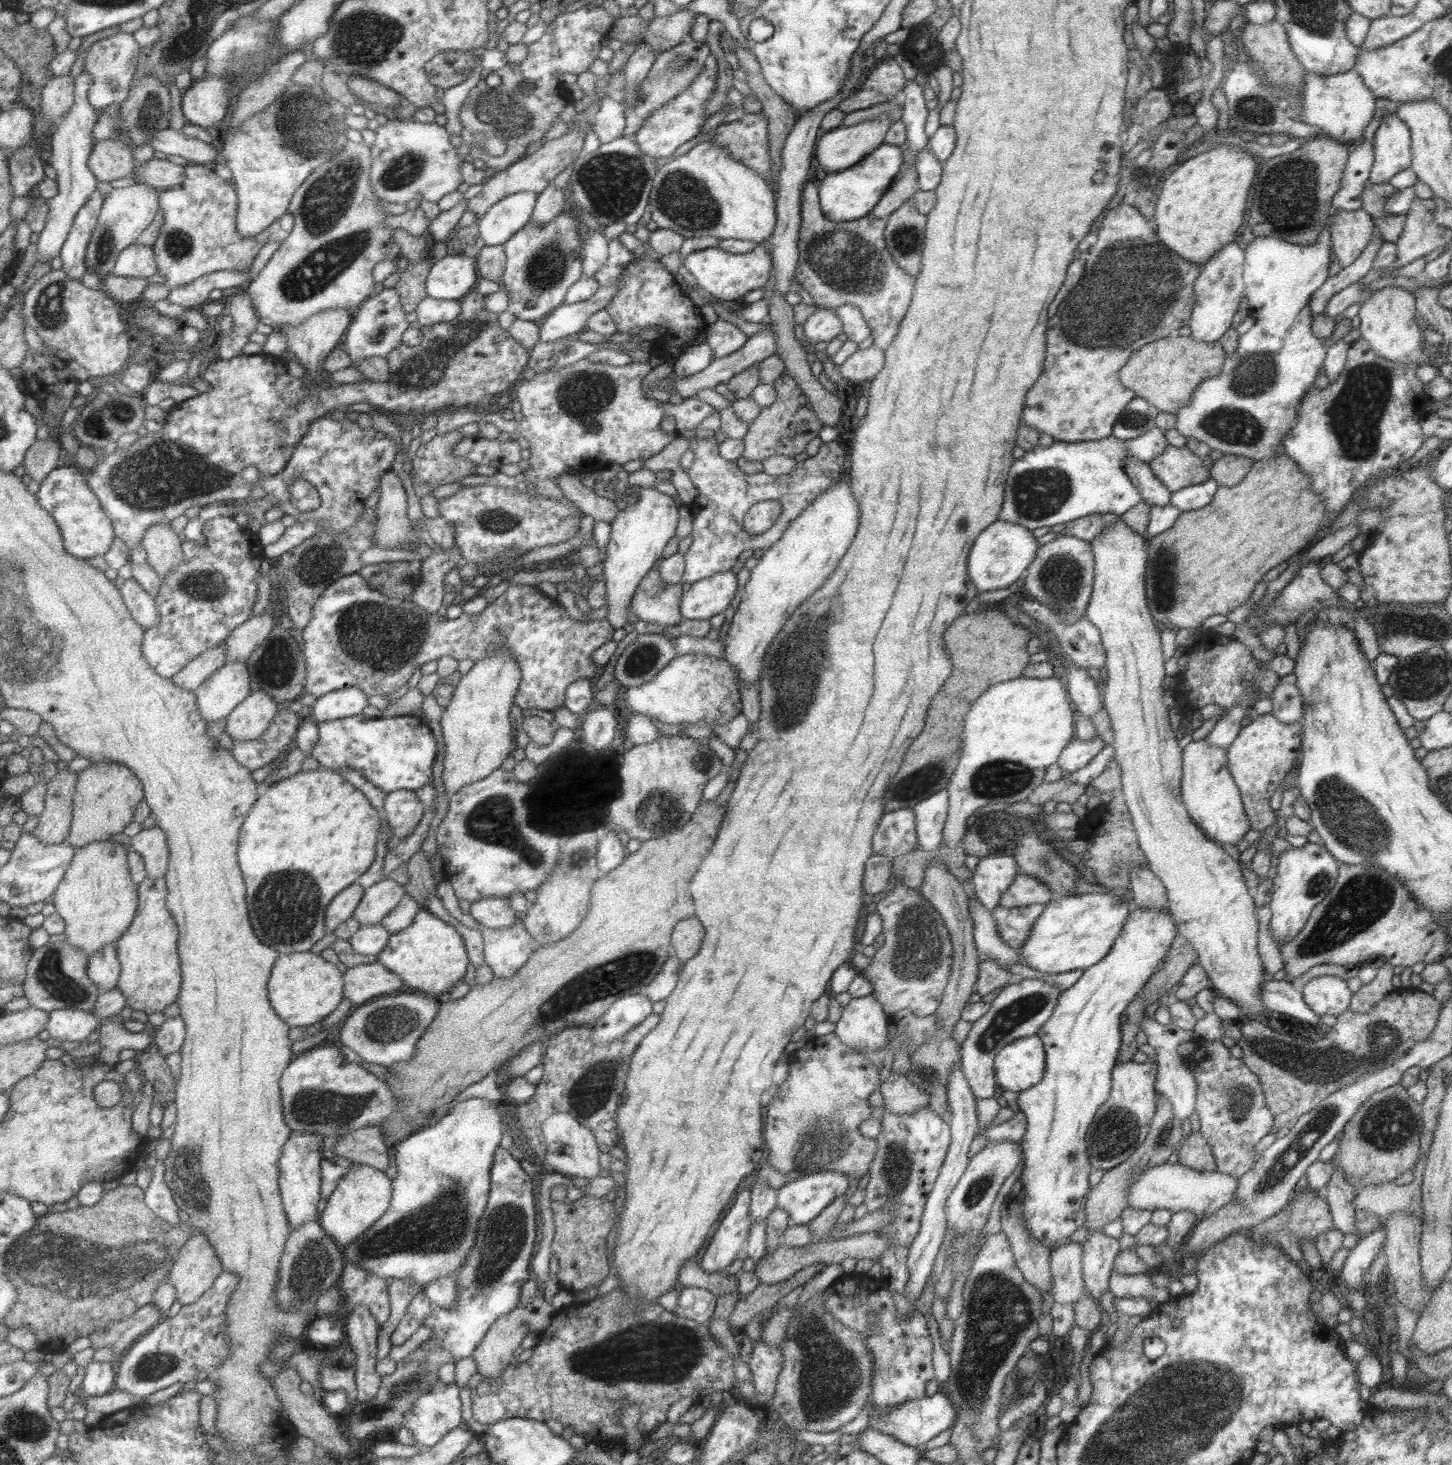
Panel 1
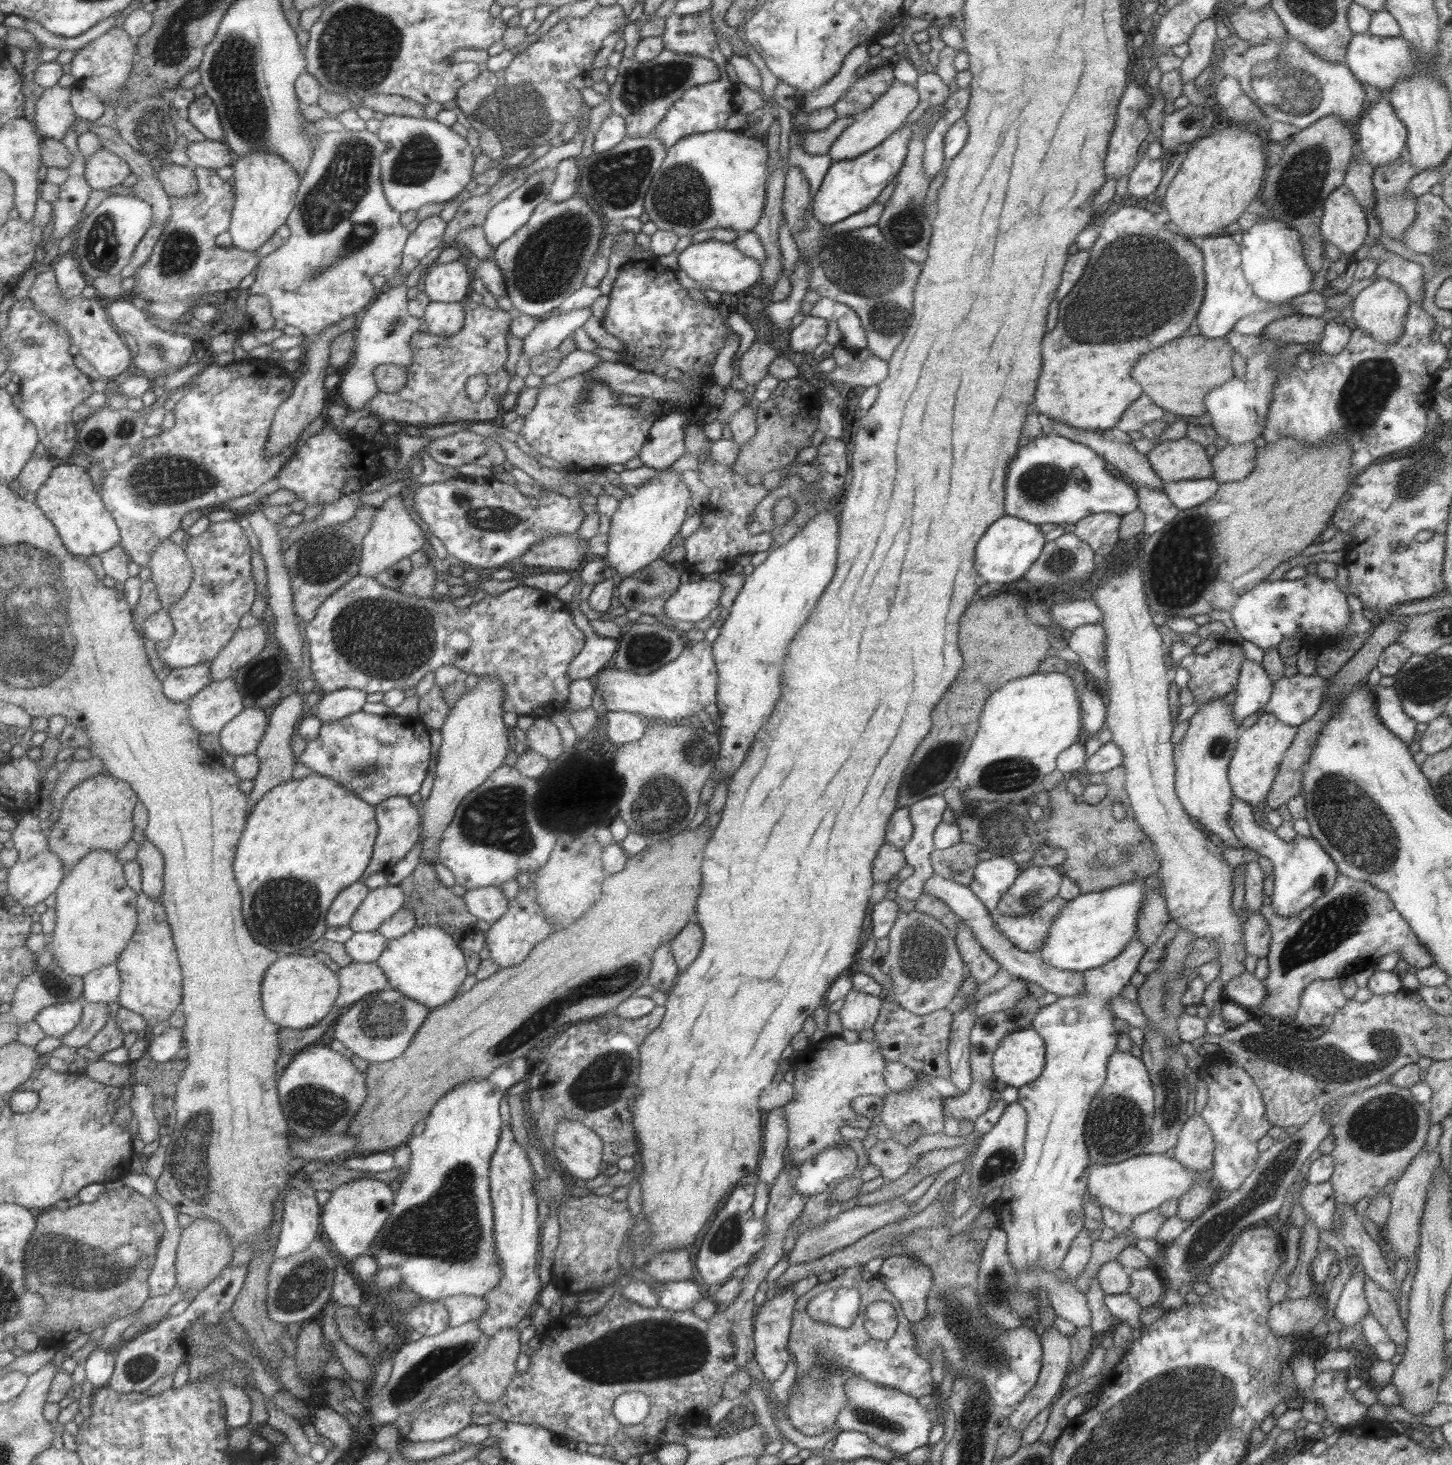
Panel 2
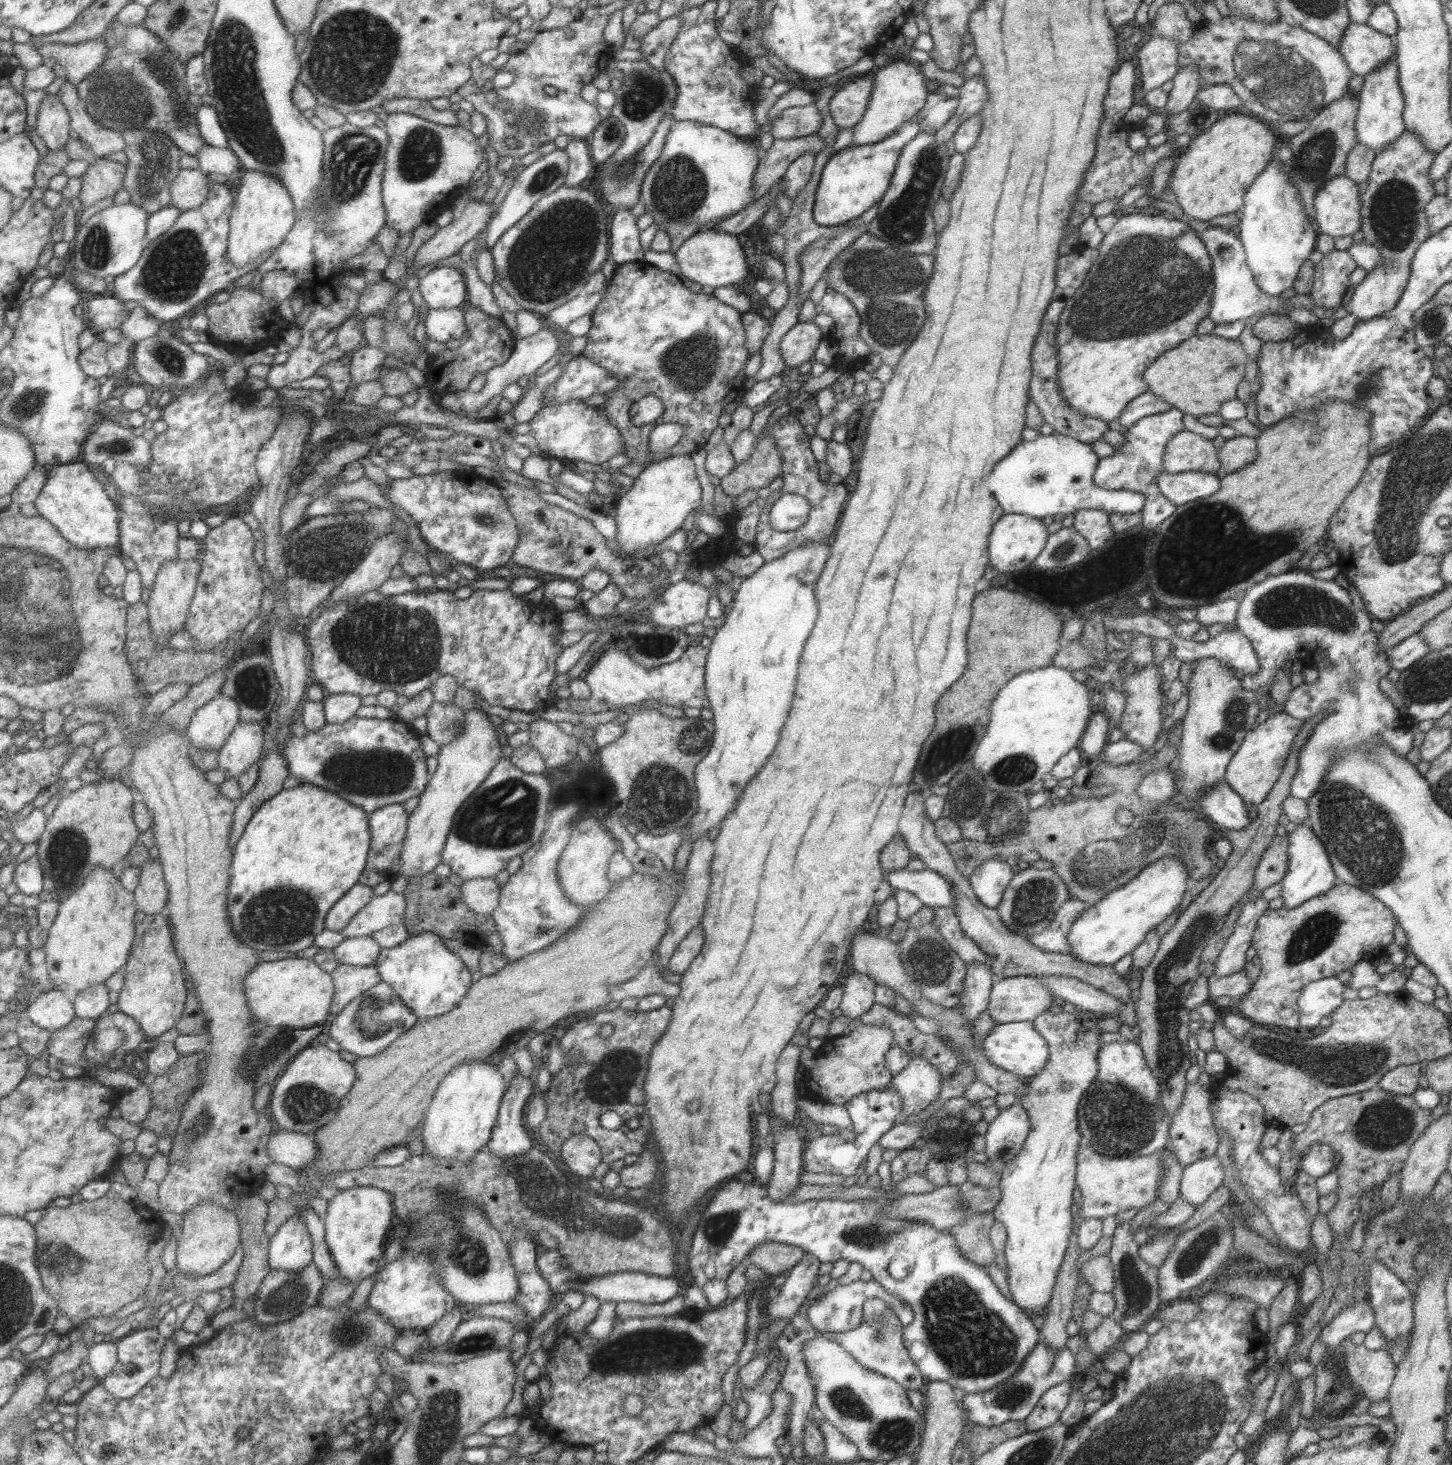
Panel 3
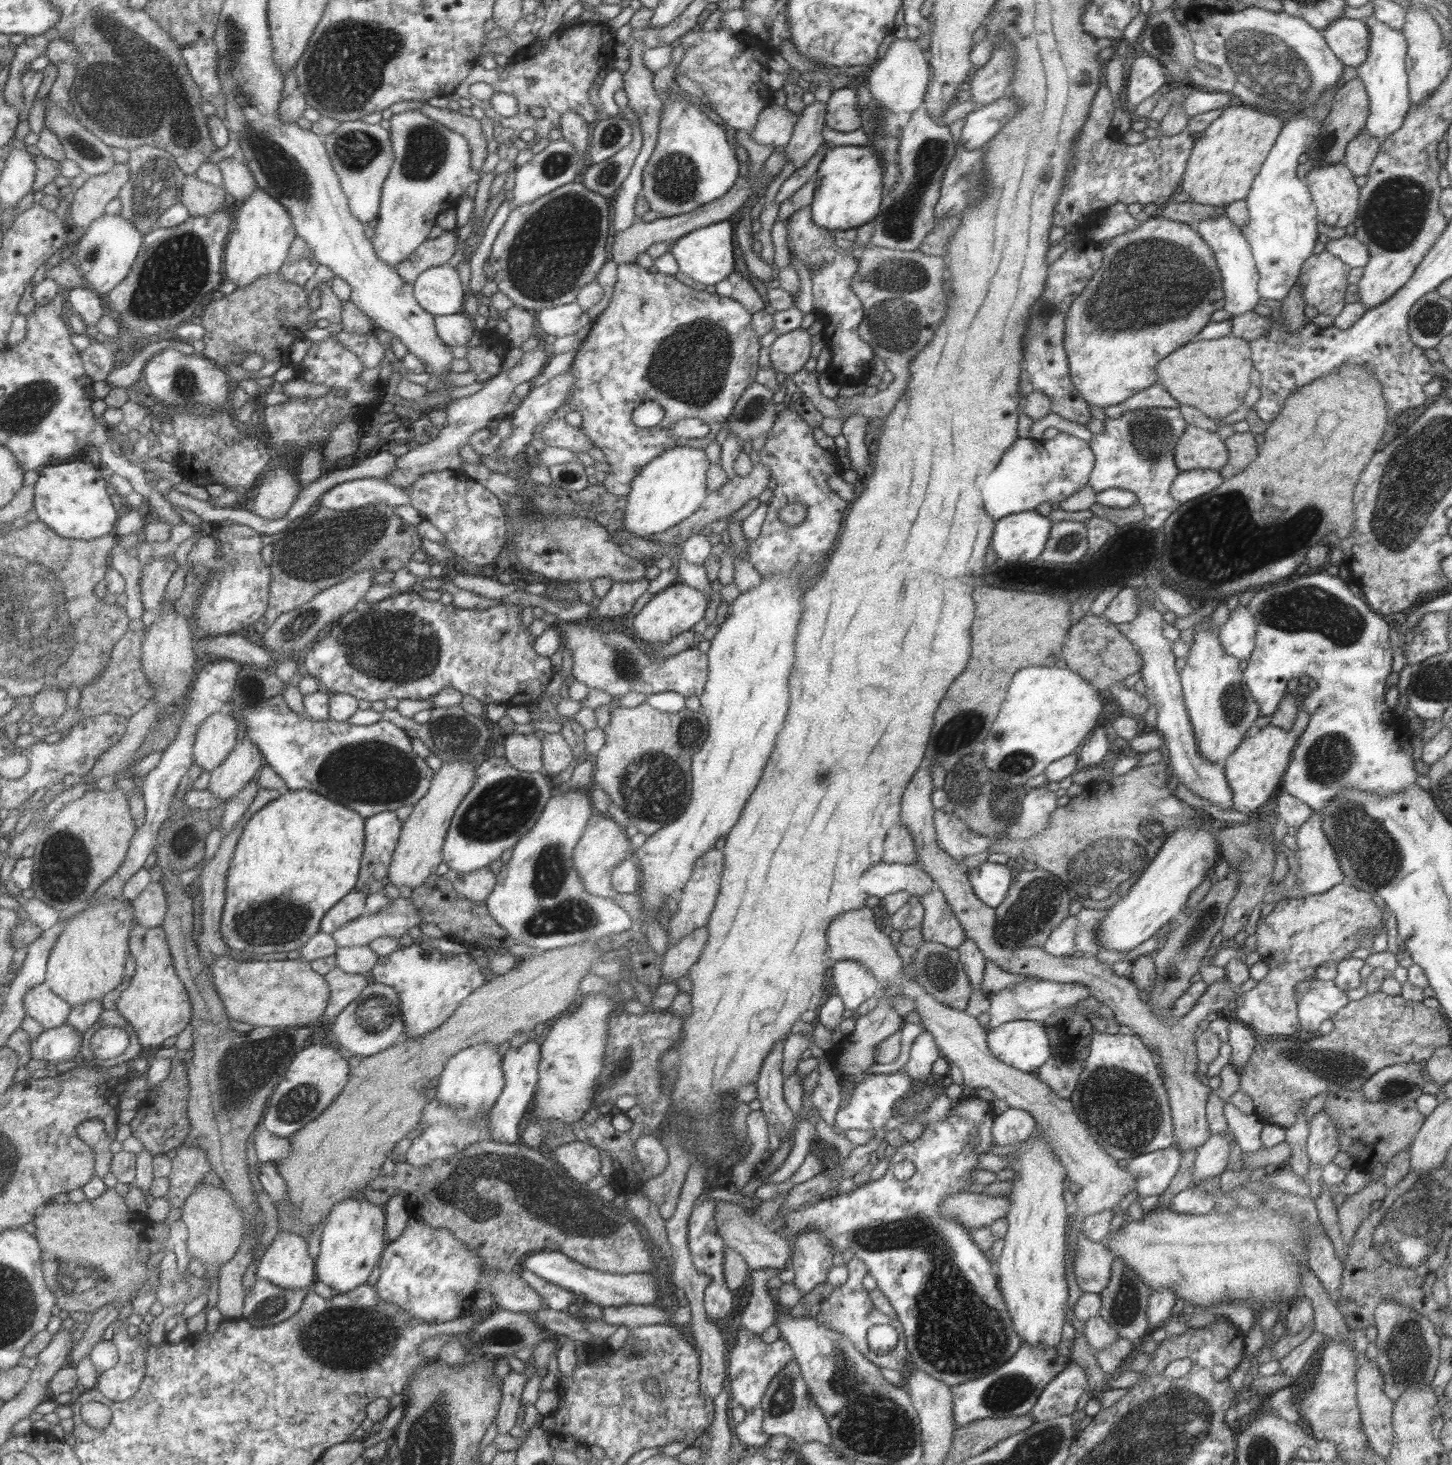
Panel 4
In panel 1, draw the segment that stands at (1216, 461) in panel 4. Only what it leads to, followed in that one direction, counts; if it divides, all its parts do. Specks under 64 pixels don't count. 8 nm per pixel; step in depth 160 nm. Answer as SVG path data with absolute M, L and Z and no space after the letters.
M1167 445L1163 451L1148 464L1159 482L1170 492L1199 484L1210 477L1210 472L1202 464L1203 459L1191 454L1186 446L1175 448Z

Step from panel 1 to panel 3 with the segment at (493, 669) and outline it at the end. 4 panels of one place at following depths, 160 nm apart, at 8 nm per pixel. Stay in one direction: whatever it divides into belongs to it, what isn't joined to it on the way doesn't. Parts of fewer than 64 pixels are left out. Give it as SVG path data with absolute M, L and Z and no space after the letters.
M479 707L466 711L466 727L464 728L464 732L451 744L441 746L437 754L437 769L430 777L430 783L427 785L426 791L422 792L417 808L410 814L407 836L401 856L403 868L400 871L401 875L406 878L426 876L427 874L433 873L443 863L444 848L454 827L458 810L482 786L483 782L487 780L490 772L494 770L494 766L499 762L499 758L501 758L499 736L497 736L495 724L489 722L489 715Z

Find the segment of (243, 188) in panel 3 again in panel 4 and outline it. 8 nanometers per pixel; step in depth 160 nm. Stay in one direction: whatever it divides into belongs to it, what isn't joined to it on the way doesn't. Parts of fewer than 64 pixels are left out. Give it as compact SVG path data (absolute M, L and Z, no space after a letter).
M261 188L257 189L255 195L246 200L238 211L236 225L233 226L233 231L226 248L225 279L232 281L239 288L253 284L262 276L279 273L281 267L288 260L292 244L297 237L298 232L290 212L267 191Z

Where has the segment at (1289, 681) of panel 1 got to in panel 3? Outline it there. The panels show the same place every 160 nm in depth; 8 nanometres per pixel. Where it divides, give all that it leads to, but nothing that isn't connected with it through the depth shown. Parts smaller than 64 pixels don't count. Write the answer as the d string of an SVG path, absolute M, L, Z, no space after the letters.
M1292 569L1283 571L1277 576L1268 576L1263 582L1259 582L1248 588L1240 600L1234 624L1249 640L1259 661L1257 674L1243 675L1240 683L1246 691L1269 690L1273 682L1275 671L1281 669L1285 662L1293 663L1311 656L1313 652L1325 652L1331 660L1315 660L1311 668L1317 671L1318 679L1313 683L1301 683L1292 688L1287 702L1282 706L1282 711L1289 716L1302 721L1324 712L1312 731L1306 736L1301 748L1298 748L1296 769L1293 773L1289 794L1291 796L1307 800L1318 790L1321 781L1330 770L1331 765L1338 756L1356 744L1364 744L1368 750L1372 750L1374 738L1384 742L1392 748L1397 756L1405 756L1411 750L1413 734L1411 724L1407 724L1405 716L1399 714L1392 701L1379 690L1379 679L1385 677L1389 670L1389 664L1385 662L1386 651L1378 649L1378 632L1371 628L1372 618L1365 610L1360 610L1351 604L1347 590L1338 585L1334 579L1323 580L1315 576L1315 573L1306 570Z

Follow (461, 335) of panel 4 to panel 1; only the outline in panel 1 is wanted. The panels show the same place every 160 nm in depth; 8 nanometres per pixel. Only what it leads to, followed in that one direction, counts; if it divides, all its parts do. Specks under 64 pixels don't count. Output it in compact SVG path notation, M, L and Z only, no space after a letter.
M428 296L419 304L418 322L422 326L432 327L443 322L453 322L462 314L461 300L439 300Z

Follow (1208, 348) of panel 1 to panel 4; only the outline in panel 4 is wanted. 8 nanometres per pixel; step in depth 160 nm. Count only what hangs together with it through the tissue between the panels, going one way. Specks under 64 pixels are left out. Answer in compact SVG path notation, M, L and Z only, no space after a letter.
M1231 334L1215 340L1193 340L1157 363L1156 383L1163 385L1169 396L1179 404L1197 408L1204 416L1217 422L1243 403L1253 366L1250 354L1249 343Z

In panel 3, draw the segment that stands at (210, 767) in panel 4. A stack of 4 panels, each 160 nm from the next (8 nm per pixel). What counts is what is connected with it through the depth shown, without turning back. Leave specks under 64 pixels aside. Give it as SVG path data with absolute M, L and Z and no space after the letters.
M220 693L199 708L189 725L187 737L195 749L216 750L220 753L239 723L238 701Z

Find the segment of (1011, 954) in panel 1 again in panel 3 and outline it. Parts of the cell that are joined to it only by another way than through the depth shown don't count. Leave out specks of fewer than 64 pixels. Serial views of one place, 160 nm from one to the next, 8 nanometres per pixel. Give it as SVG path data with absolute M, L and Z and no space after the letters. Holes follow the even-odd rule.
M904 867L901 870L884 872L882 879L889 883L889 887L894 892L907 891L909 894L913 894L924 906L931 908L952 908L953 906L955 897L951 891L951 884L931 870L911 872ZM1033 976L1049 987L1055 998L1075 1005L1077 1010L1093 1013L1118 1012L1123 1005L1102 990L1097 990L1076 978L1064 976Z

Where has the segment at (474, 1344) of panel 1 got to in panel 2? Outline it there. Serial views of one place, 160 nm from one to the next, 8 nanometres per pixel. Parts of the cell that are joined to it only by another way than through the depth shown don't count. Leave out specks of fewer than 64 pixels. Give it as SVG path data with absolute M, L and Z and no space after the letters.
M509 1125L500 1128L499 1146L493 1155L490 1170L492 1199L495 1207L495 1240L499 1266L503 1269L500 1283L484 1297L488 1302L487 1314L478 1318L483 1332L497 1335L504 1328L515 1328L521 1318L529 1312L531 1304L537 1300L541 1282L535 1272L535 1254L539 1246L539 1222L537 1222L537 1202L533 1186L533 1172L523 1148L513 1140Z

